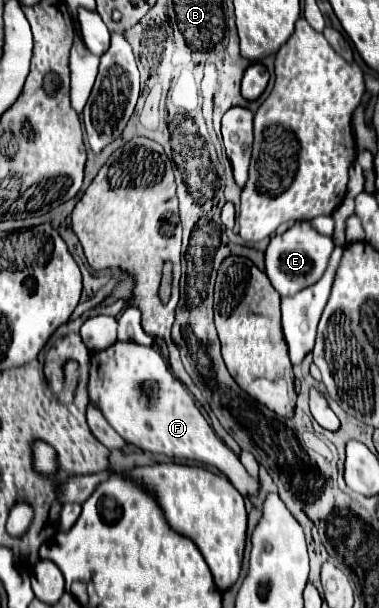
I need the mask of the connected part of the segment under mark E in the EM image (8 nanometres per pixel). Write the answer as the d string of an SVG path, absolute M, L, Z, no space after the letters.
M308 221L294 223L286 233L274 235L270 239L266 249L266 275L280 295L296 295L322 277L332 249L332 237L320 235L316 229L310 227Z

